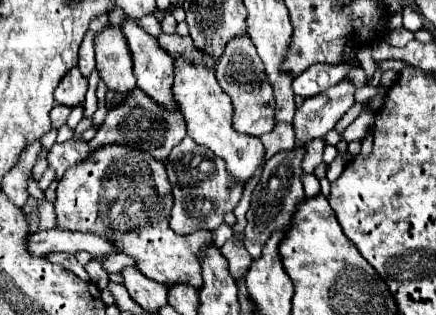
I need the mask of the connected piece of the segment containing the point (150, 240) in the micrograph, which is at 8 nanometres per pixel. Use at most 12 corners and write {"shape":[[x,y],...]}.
{"shape":[[94,149],[58,227],[106,235],[148,279],[202,285],[210,231],[176,235],[162,161]]}

